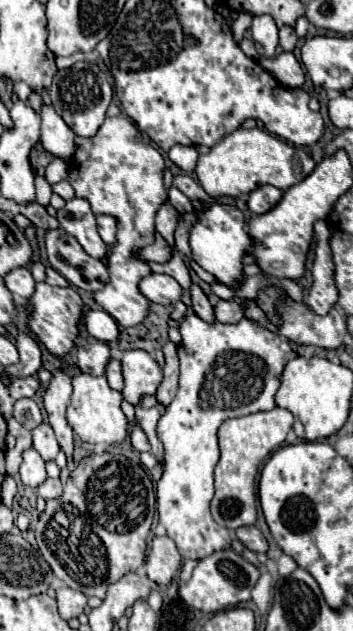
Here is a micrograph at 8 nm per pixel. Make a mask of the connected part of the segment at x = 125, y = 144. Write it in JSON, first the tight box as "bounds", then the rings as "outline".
{"bounds":[68,105,168,327],"outline":[[[110,105],[106,111],[106,121],[94,137],[76,137],[76,153],[68,165],[68,183],[74,187],[76,197],[86,199],[94,215],[112,215],[118,219],[118,239],[106,261],[110,281],[104,289],[94,293],[94,299],[108,315],[116,319],[118,325],[134,327],[142,323],[148,313],[148,299],[140,293],[138,283],[152,271],[148,263],[138,257],[138,249],[154,241],[154,217],[168,201],[162,181],[164,159],[158,149],[144,141],[144,135],[136,129],[136,125],[116,105]]]}

